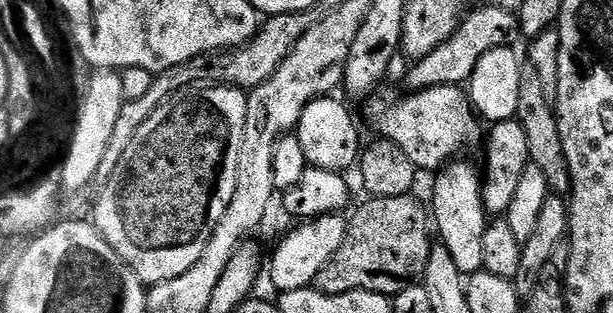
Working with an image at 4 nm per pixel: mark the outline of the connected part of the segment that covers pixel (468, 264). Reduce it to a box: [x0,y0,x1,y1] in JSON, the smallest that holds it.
[430,158,490,274]

